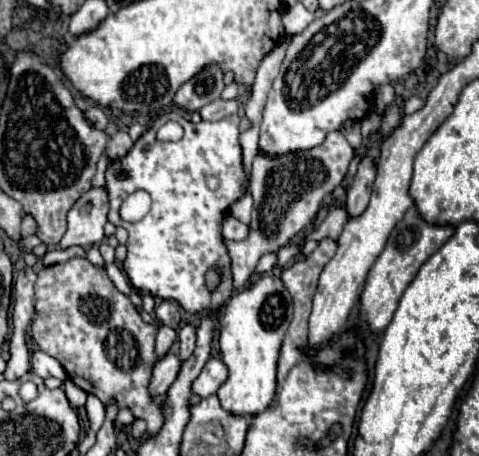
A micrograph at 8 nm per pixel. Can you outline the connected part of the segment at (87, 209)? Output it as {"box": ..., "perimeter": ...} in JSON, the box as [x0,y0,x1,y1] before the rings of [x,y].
{"box":[59,188,109,248],"perimeter":[[[91,188],[89,192],[85,192],[67,216],[69,228],[59,246],[69,248],[99,244],[105,238],[103,226],[107,224],[107,212],[109,198],[105,188]]]}

